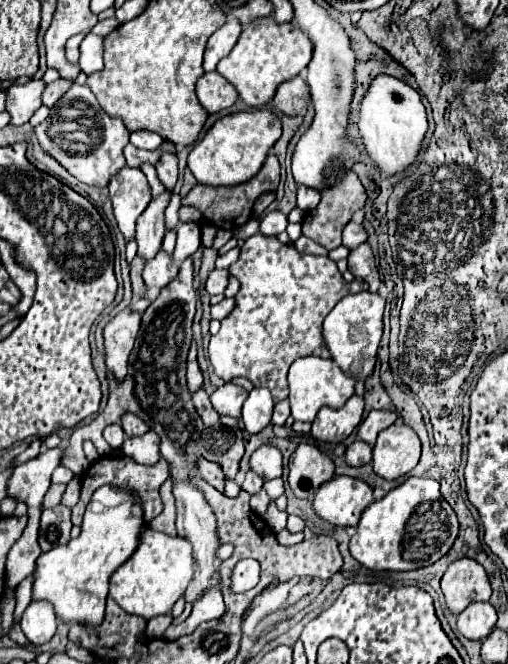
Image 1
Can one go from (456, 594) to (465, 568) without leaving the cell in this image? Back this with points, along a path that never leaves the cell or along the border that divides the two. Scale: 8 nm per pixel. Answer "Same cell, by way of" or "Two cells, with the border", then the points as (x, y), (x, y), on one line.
Same cell, by way of (460, 581)

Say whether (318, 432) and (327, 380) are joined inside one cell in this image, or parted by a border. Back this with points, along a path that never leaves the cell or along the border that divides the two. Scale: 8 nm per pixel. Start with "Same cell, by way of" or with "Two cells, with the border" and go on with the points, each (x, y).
Two cells, with the border (312, 423), (322, 407), (332, 406), (333, 408), (340, 408), (355, 394)

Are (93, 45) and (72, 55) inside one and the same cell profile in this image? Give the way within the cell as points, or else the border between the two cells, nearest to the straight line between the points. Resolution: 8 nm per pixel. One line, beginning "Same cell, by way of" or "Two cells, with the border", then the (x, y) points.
Two cells, with the border (77, 64), (80, 56), (80, 45), (81, 42), (86, 38), (86, 35)

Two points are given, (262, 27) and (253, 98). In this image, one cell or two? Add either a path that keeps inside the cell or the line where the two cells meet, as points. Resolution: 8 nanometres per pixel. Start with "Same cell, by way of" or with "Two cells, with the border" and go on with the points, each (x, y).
Same cell, by way of (241, 73), (248, 93)

